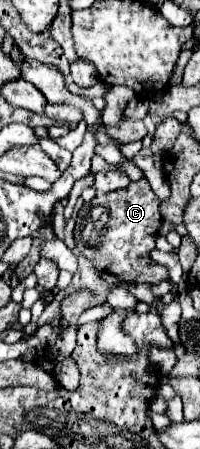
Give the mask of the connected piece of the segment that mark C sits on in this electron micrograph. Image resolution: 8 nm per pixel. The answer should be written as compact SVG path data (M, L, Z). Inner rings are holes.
M140 179L136 183L130 183L126 189L98 195L92 201L84 203L76 217L74 241L76 249L92 263L96 271L110 273L124 283L138 281L154 285L168 279L166 267L150 257L160 225L160 199L150 189L150 183L146 179ZM98 231L102 231L102 241L92 241Z

